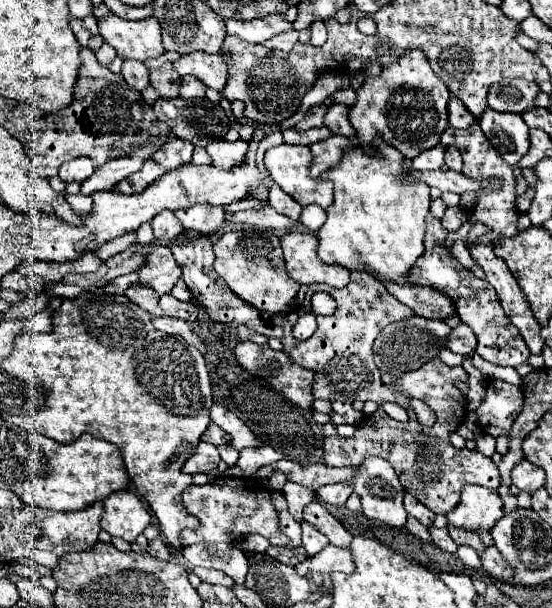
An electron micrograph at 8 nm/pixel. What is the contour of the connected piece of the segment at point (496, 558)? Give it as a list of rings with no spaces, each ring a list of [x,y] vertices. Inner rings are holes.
[[[496,546],[486,548],[486,552],[480,556],[482,564],[484,564],[484,572],[496,580],[504,580],[510,582],[512,578],[512,568],[504,562],[504,558],[500,556],[500,552],[496,550]]]

